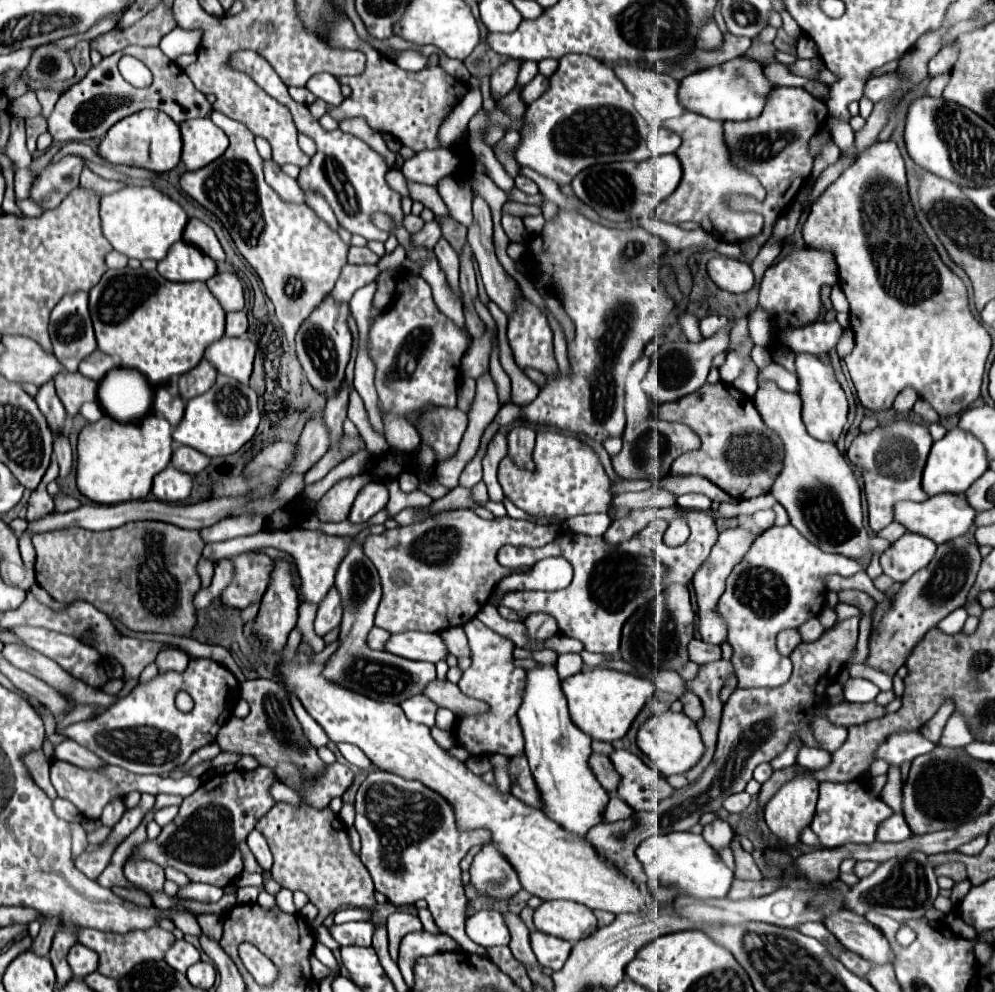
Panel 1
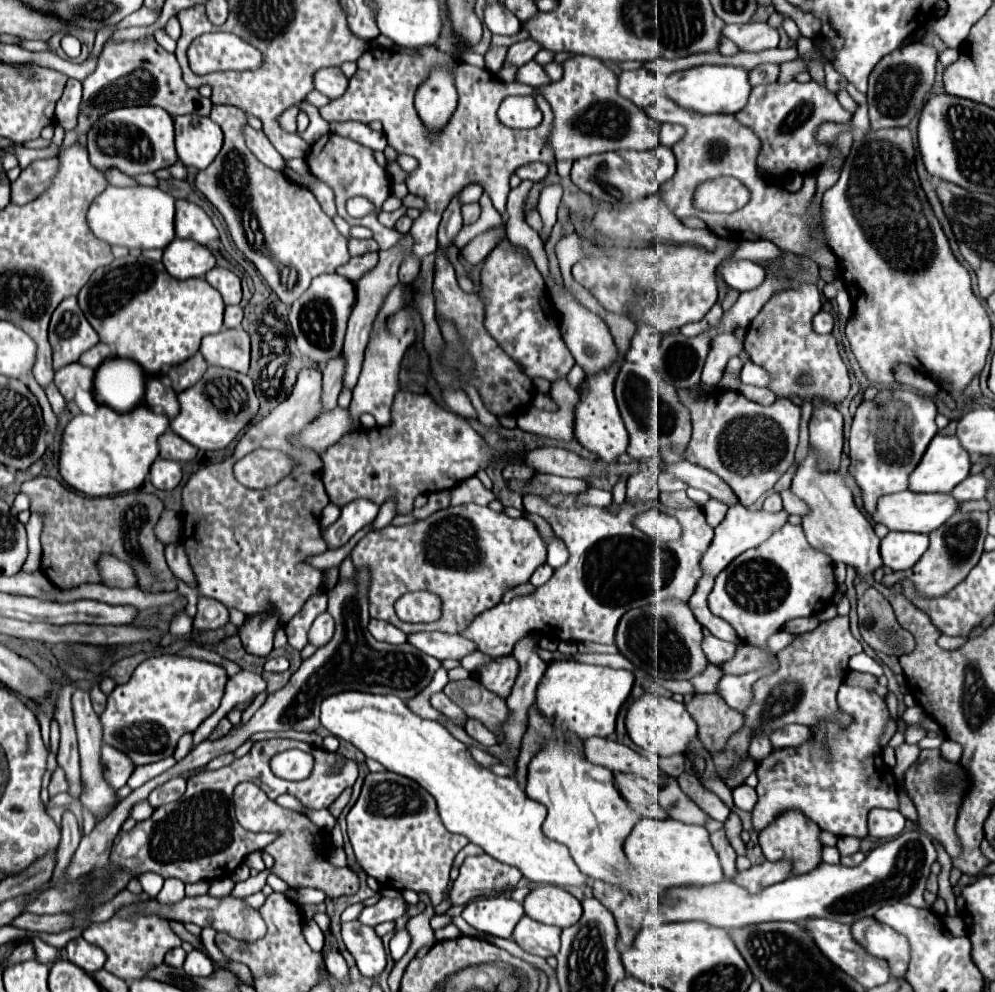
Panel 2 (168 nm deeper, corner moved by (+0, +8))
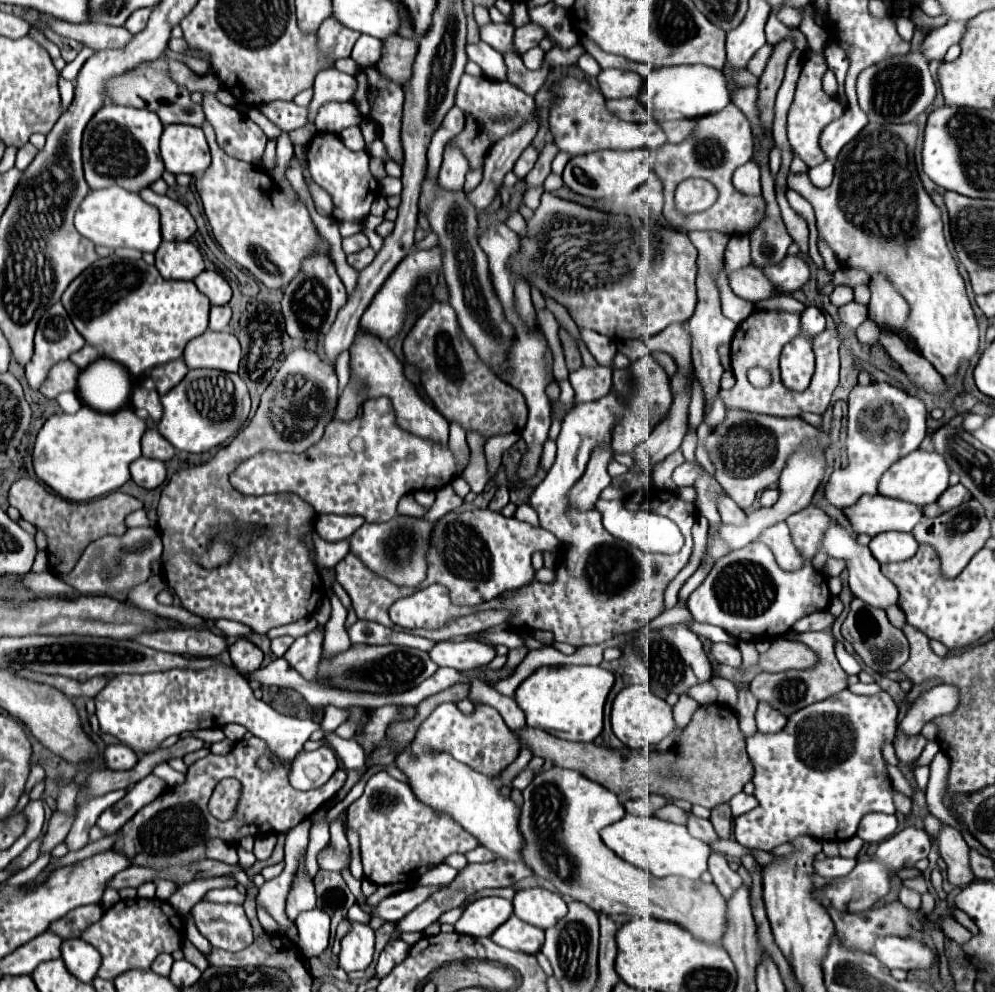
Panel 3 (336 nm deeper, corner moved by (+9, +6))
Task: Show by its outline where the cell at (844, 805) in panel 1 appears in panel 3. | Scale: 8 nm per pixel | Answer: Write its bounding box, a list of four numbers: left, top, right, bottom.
[735,689,897,851]

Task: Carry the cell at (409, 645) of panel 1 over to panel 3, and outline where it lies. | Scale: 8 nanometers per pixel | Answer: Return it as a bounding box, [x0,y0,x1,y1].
[431,639,495,671]

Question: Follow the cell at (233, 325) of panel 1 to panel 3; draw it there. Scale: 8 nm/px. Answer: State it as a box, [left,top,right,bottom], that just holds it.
[209,305,231,331]

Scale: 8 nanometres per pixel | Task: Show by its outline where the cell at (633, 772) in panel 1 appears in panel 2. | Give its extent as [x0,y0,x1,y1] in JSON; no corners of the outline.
[660,777,708,825]

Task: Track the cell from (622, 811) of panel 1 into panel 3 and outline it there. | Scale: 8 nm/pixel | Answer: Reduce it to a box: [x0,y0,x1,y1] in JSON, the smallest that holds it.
[657,805,689,825]

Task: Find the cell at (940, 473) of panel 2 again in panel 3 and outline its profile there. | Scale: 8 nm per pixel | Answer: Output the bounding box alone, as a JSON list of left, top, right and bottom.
[879,449,949,507]

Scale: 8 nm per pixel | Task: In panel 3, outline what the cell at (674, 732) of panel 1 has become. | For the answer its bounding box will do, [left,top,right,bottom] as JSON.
[611,685,675,749]

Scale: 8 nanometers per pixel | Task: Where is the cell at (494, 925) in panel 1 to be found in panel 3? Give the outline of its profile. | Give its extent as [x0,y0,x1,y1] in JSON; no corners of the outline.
[455,897,511,937]

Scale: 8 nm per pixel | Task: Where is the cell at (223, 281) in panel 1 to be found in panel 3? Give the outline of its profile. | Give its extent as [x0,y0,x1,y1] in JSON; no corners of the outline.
[193,271,231,305]

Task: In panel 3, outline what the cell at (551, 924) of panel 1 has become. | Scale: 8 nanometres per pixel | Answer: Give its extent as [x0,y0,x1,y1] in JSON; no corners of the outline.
[513,887,567,929]

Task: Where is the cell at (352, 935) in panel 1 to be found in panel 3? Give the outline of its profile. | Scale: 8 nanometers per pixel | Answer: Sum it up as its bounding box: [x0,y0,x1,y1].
[373,885,447,921]

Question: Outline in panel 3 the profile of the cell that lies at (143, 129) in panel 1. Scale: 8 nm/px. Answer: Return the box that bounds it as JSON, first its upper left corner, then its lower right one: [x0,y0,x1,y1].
[83,105,163,193]

